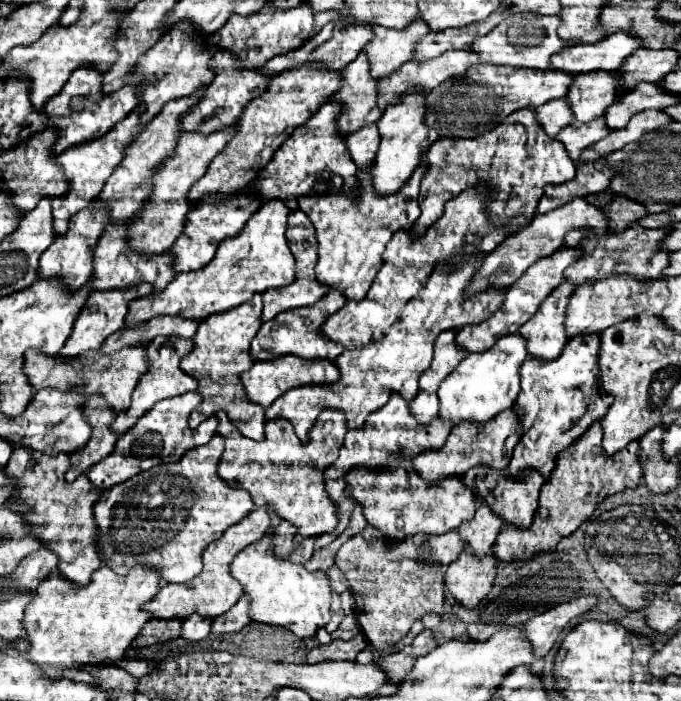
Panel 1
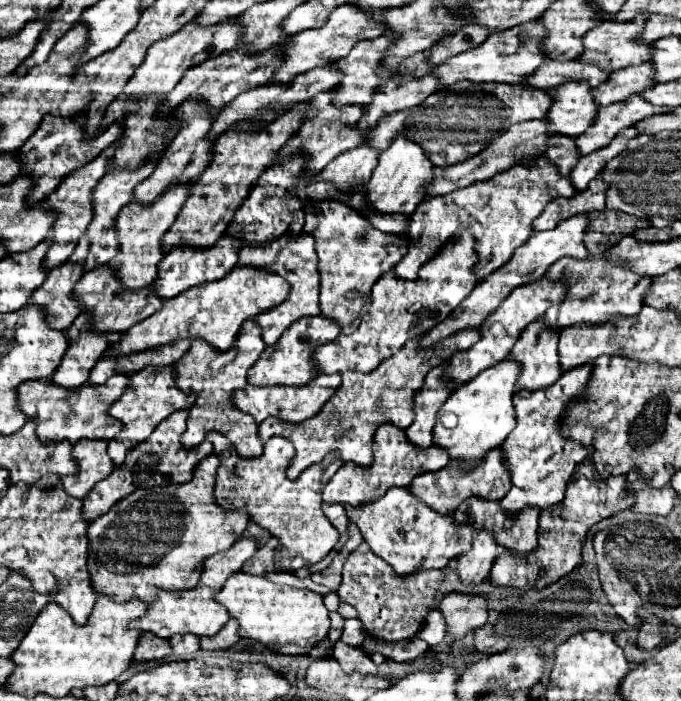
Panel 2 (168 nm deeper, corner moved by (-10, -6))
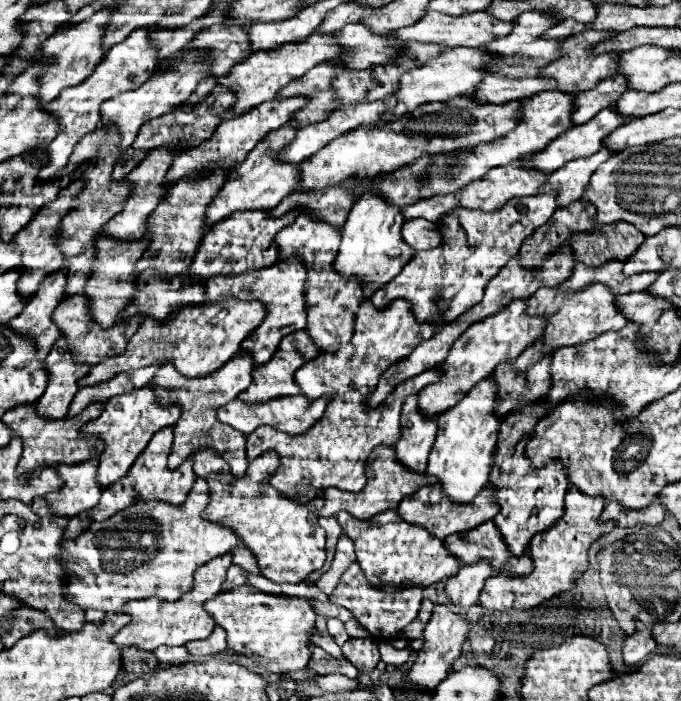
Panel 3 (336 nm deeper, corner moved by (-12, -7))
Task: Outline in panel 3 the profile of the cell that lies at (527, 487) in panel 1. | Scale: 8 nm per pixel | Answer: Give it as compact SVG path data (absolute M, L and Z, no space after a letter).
M492 520L476 526L476 530L452 534L444 540L444 544L448 552L454 554L462 564L472 564L486 558L496 572L506 572L510 576L526 576L532 572L532 558L528 558L528 550L516 558L508 550L500 530L496 530Z

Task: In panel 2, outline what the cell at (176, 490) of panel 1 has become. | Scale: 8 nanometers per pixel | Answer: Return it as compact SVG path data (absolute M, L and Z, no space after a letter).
M208 455L196 467L194 479L186 485L164 485L154 489L136 489L130 497L118 501L110 513L92 521L88 527L88 571L90 583L96 593L112 597L116 603L126 603L130 599L152 601L152 587L164 591L186 591L194 589L204 561L220 551L230 549L248 525L246 513L224 511L214 505L214 477L218 469L218 457Z

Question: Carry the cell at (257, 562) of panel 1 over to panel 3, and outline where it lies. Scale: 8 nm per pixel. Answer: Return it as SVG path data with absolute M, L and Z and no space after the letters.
M250 584L220 592L208 600L204 608L214 616L216 624L228 632L228 648L246 656L266 658L266 670L274 674L304 670L310 662L310 630L314 630L316 612L310 598L268 594Z

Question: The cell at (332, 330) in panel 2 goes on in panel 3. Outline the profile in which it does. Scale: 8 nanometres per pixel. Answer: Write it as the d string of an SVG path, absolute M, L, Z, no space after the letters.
M298 330L296 334L288 334L288 338L281 340L278 349L268 364L254 366L254 370L251 373L252 383L248 386L248 390L244 390L238 398L242 402L266 402L266 400L272 400L276 396L300 394L300 386L296 386L296 380L292 378L292 374L296 374L296 370L304 364L304 360L312 360L316 356L318 356L318 350L312 344L312 338L308 338L308 332L306 330Z

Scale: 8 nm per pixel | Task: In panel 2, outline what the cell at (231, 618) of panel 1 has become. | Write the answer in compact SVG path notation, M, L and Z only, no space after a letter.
M228 621L216 635L212 637L200 637L200 647L208 651L218 649L230 649L234 643L238 643L238 621Z

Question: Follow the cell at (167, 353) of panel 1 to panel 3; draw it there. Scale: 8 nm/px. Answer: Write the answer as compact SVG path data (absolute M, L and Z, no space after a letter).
M152 384L142 386L140 390L132 390L132 394L120 394L116 398L110 398L106 402L104 412L82 428L82 432L100 436L106 444L104 452L100 454L98 484L106 488L112 482L120 480L128 472L132 462L138 458L138 454L146 448L154 432L158 432L164 426L176 424L178 418L180 418L180 406L156 406L156 396L152 396Z

